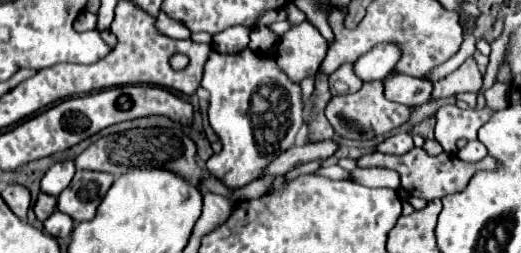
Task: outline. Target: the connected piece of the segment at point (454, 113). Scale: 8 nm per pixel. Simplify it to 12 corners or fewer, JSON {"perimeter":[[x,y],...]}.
{"perimeter":[[437,110],[435,140],[453,152],[459,138],[475,140],[491,110]]}

